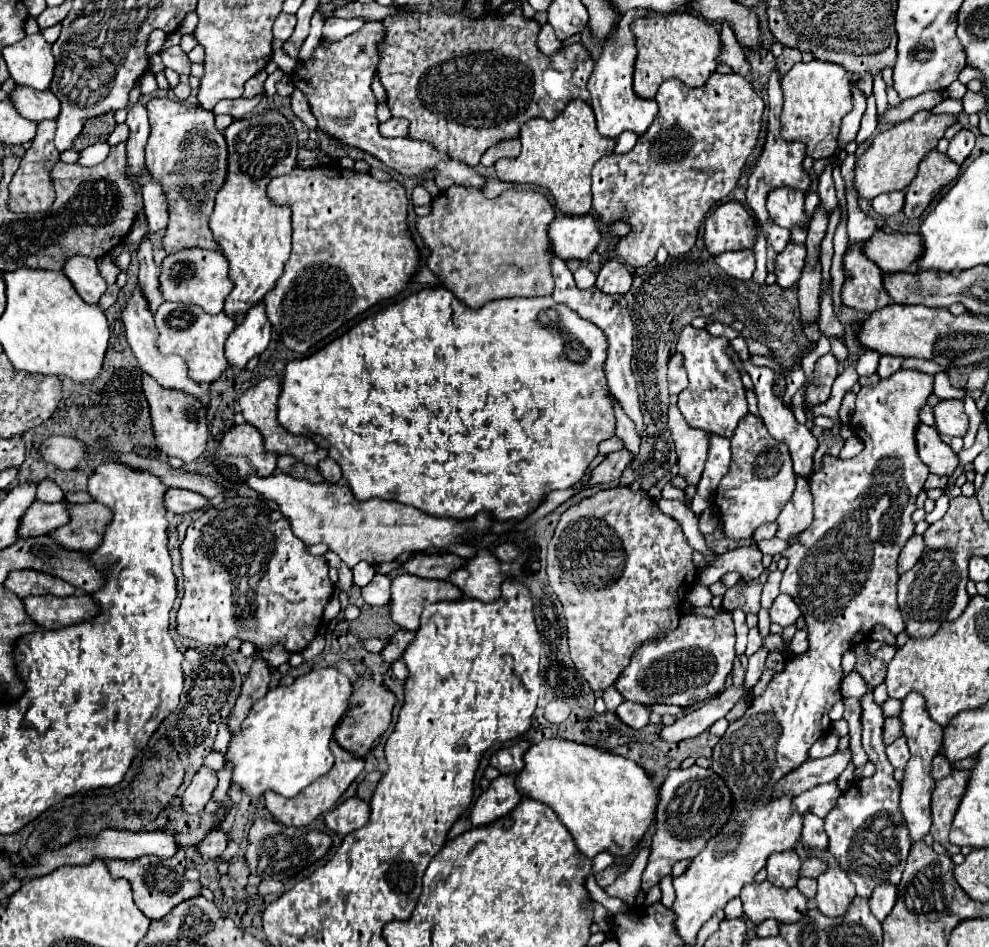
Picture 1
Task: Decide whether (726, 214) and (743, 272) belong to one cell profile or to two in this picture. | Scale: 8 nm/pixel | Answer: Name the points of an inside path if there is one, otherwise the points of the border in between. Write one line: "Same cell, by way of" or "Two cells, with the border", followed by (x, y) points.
Two cells, with the border (715, 257), (719, 256), (720, 254), (723, 254), (724, 252), (752, 249)

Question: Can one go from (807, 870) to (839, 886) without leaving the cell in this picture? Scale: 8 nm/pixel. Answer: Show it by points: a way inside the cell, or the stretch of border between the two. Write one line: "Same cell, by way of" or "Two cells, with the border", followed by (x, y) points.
Two cells, with the border (812, 856), (819, 858), (820, 860), (825, 860), (827, 862), (827, 870), (821, 876), (818, 876), (817, 879)

